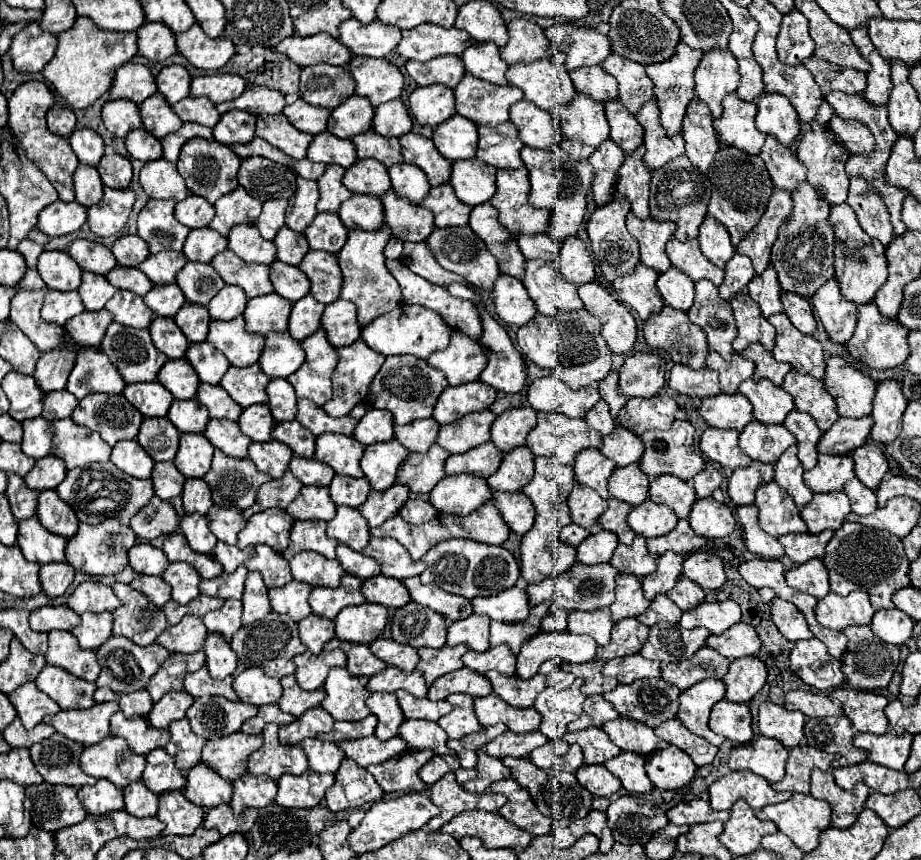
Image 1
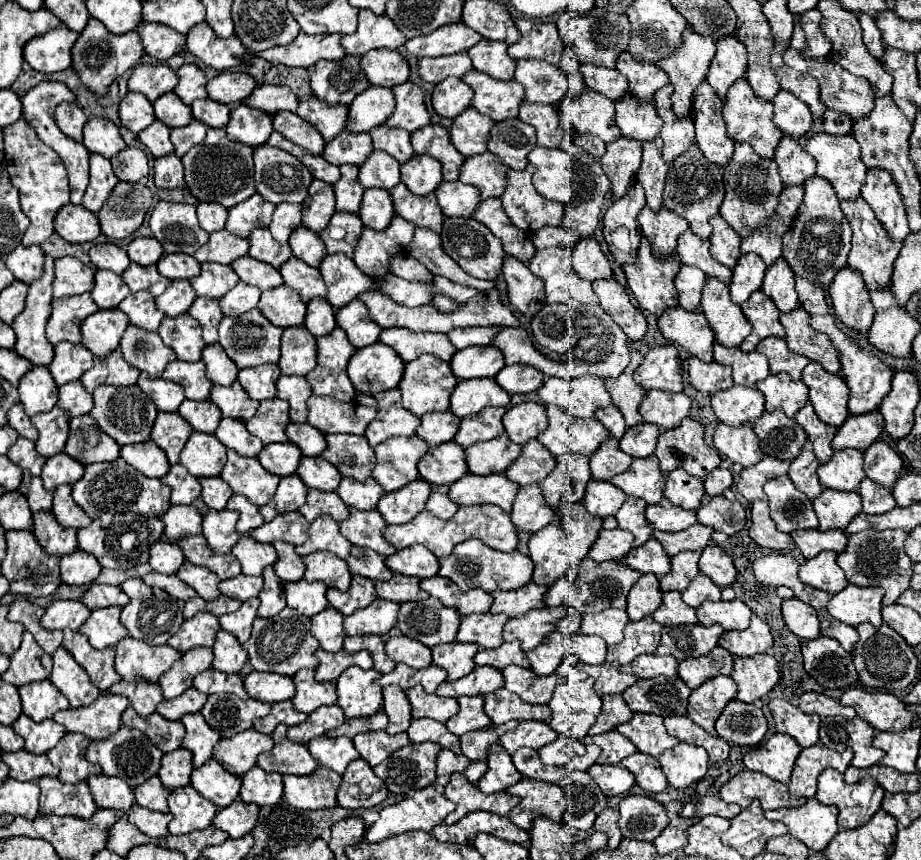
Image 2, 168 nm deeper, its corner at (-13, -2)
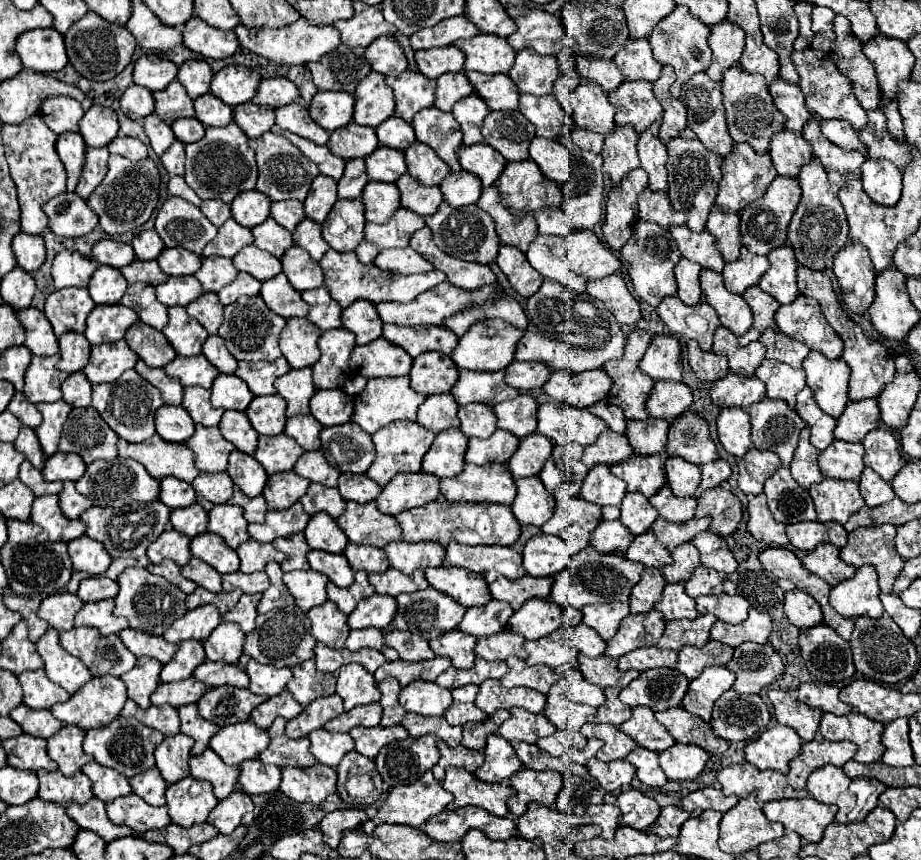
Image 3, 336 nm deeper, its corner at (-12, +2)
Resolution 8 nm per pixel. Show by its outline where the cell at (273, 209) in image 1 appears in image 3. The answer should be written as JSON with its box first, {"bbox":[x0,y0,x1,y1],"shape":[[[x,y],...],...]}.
{"bbox":[271,199,305,231],"shape":[[[287,199],[287,201],[275,201],[271,205],[271,217],[283,225],[287,231],[293,231],[297,227],[297,223],[305,217],[303,211],[303,203],[295,201],[295,199]]]}

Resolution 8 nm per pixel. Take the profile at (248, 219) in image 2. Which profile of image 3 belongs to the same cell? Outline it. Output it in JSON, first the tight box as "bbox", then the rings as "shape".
{"bbox":[231,189,271,229],"shape":[[[257,189],[239,193],[231,203],[233,219],[239,225],[249,227],[249,229],[263,223],[269,217],[269,209],[271,209],[271,199],[263,193],[259,193]]]}

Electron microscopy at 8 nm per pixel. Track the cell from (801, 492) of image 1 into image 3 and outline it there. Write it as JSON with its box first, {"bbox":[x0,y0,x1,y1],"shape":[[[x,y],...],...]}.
{"bbox":[791,425,823,489],"shape":[[[805,425],[799,433],[799,445],[797,445],[797,449],[793,453],[793,461],[791,461],[793,479],[803,489],[809,489],[813,483],[819,483],[823,479],[819,465],[817,465],[817,457],[819,457],[819,451],[809,443],[809,427]]]}

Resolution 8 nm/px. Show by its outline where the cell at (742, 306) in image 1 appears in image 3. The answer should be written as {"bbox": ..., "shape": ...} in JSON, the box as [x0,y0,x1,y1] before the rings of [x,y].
{"bbox":[739,285,781,345],"shape":[[[757,285],[747,289],[747,293],[743,293],[743,299],[749,303],[753,311],[753,325],[745,335],[739,337],[739,345],[749,345],[751,341],[759,339],[767,327],[775,327],[775,311],[781,303],[777,303],[771,295],[761,291]]]}

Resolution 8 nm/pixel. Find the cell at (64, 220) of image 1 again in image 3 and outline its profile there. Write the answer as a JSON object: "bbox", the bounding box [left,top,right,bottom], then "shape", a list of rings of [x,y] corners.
{"bbox":[43,193,97,237],"shape":[[[59,193],[47,203],[43,211],[49,217],[49,231],[61,237],[83,237],[97,227],[97,213],[77,193]]]}

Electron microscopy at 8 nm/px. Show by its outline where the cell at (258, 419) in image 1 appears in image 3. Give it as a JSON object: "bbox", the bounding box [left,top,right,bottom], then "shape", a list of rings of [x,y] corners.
{"bbox":[245,395,287,435],"shape":[[[281,395],[255,397],[245,413],[259,435],[279,435],[287,423],[285,401]]]}

